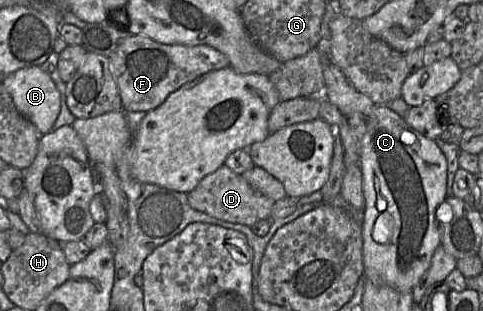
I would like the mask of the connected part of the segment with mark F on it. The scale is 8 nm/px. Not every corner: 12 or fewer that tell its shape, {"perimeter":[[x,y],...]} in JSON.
{"perimeter":[[130,35],[108,57],[122,110],[149,112],[229,66],[207,45]]}

